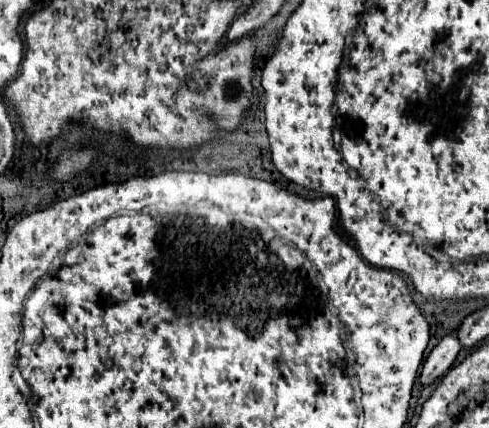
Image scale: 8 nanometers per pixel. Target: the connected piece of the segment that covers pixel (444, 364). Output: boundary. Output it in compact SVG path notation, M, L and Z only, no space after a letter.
M453 329L449 331L439 343L437 347L429 353L425 365L423 365L423 371L421 371L421 383L429 383L433 381L435 377L441 377L455 361L457 353L463 349L461 343L459 343L459 337L457 337L459 329Z

